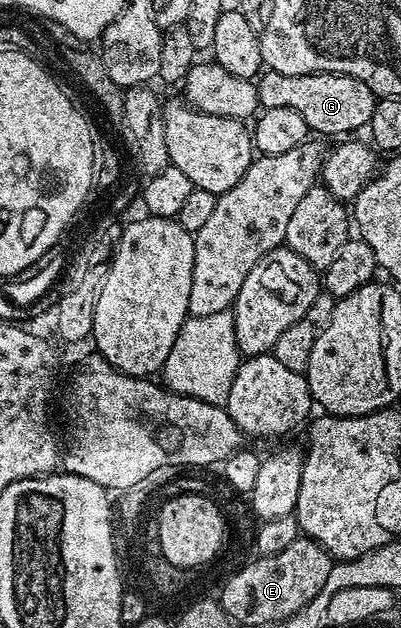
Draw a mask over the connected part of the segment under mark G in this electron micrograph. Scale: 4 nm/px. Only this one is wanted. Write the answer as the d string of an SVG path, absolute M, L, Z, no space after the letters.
M267 70L257 80L257 84L258 101L263 108L296 109L296 113L300 113L300 117L304 117L304 121L308 121L311 132L318 134L319 131L322 135L342 135L338 137L346 137L349 136L346 135L349 131L358 131L361 127L363 130L370 122L376 102L374 91L368 89L368 85L364 85L364 81L347 75L335 75L328 71L319 71L312 75L285 75L284 73Z

